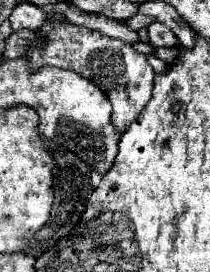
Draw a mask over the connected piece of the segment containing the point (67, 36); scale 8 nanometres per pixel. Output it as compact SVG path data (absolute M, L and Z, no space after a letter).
M49 17L39 27L37 37L41 41L31 43L27 47L27 53L23 55L29 61L29 67L33 71L39 71L45 66L71 69L71 71L87 77L95 85L99 85L107 93L107 97L113 105L113 123L119 127L119 131L125 131L129 127L129 123L135 121L135 117L139 117L145 103L151 99L155 71L147 63L147 57L143 53L137 53L133 49L133 45L119 41L119 39L111 39L111 37L91 31L87 27L71 25L67 21L51 21Z

